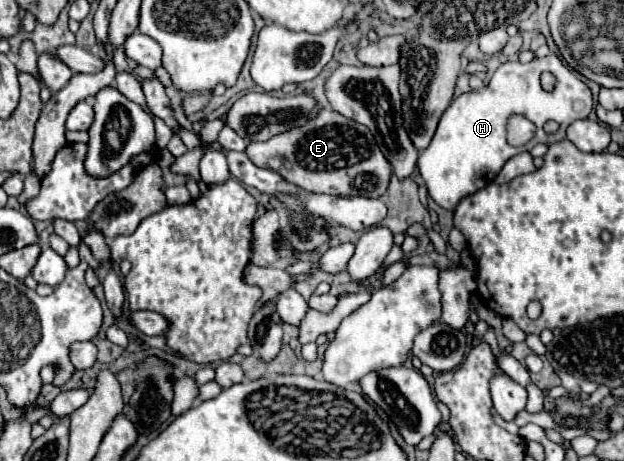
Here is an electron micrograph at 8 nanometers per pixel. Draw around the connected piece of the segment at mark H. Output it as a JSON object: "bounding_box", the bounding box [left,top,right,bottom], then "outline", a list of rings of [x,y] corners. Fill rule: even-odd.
{"bounding_box":[418,55,594,209],"outline":[[[556,55],[532,59],[530,63],[506,61],[502,63],[490,83],[480,91],[468,91],[456,97],[444,111],[436,135],[426,151],[418,157],[420,175],[428,187],[428,195],[444,209],[454,209],[460,199],[476,193],[494,181],[500,167],[516,153],[530,151],[536,143],[556,143],[566,137],[566,127],[576,119],[586,119],[594,109],[592,91],[582,83]],[[542,73],[552,73],[556,85],[552,91],[544,91],[540,85]],[[512,113],[528,117],[536,125],[536,135],[524,147],[512,147],[506,141],[506,119]],[[552,119],[560,127],[556,133],[546,133],[544,123]]]}

